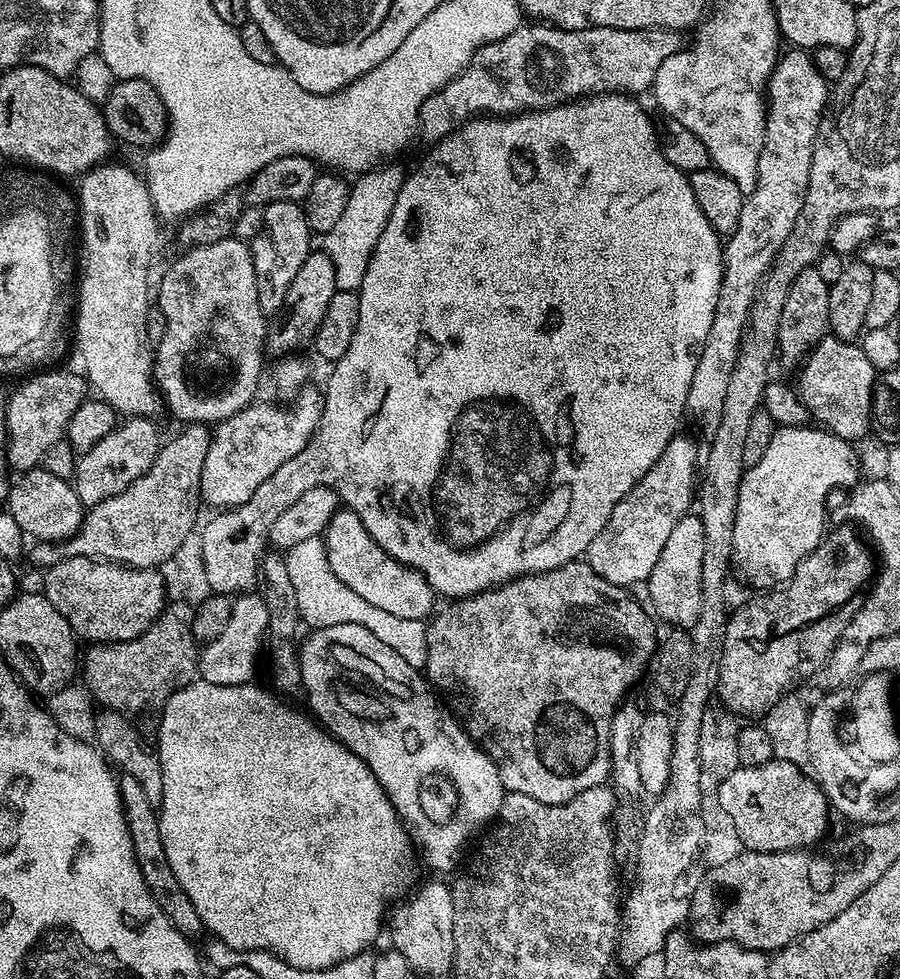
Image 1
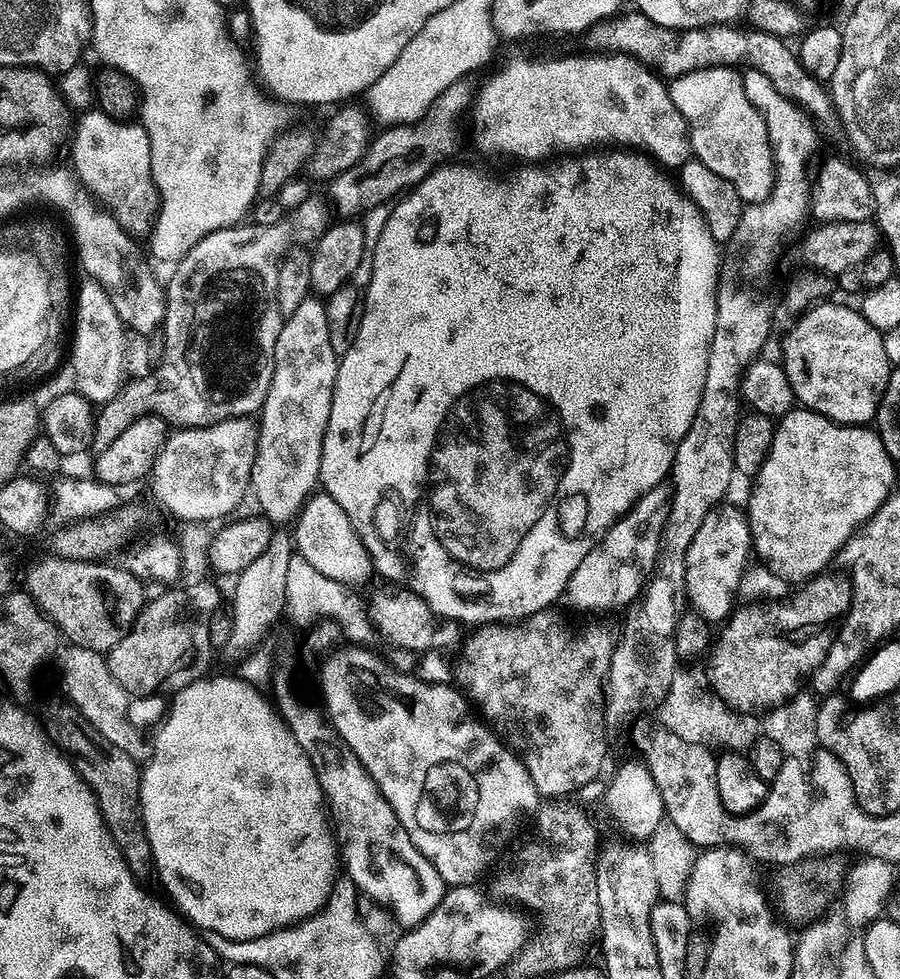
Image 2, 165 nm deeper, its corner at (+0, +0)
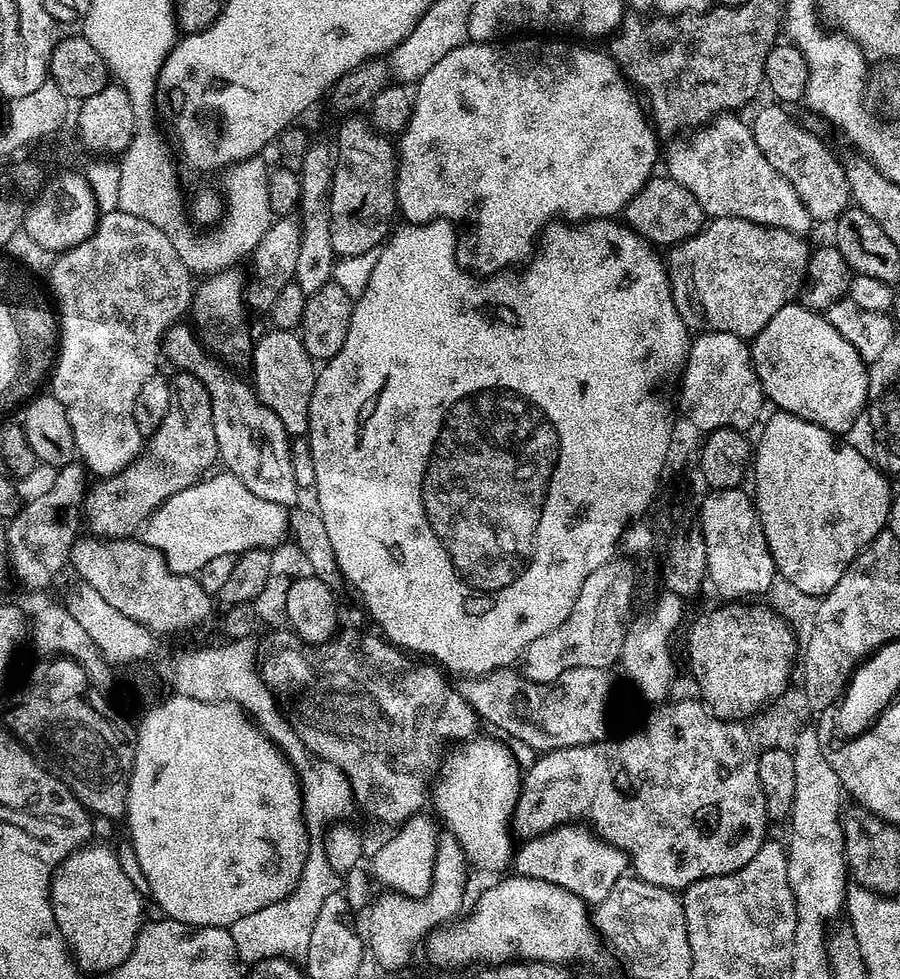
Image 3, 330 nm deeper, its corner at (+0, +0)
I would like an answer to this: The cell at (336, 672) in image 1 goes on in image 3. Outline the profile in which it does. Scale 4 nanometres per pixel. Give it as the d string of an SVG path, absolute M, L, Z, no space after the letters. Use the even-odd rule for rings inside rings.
M480 734L461 743L457 747L460 749L443 761L434 784L434 808L436 804L437 814L444 819L443 827L453 832L469 865L484 872L500 872L514 860L510 825L520 797L522 768L516 765L505 741L500 740Z

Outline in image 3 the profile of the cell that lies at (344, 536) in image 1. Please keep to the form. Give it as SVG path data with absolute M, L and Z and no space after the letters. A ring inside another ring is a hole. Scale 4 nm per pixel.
M220 470L174 494L164 505L156 509L143 525L142 540L163 554L172 572L180 576L190 576L199 573L200 568L206 566L206 562L212 561L213 558L218 558L218 554L230 554L235 557L252 548L276 550L284 539L289 539L288 514L289 509L284 505L258 498L234 474Z

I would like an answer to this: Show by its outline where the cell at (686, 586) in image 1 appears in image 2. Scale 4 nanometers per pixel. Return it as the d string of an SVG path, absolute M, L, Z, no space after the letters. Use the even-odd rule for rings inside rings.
M729 502L721 503L710 510L706 518L702 518L702 526L698 526L698 534L694 534L694 542L690 542L690 550L686 554L686 574L684 575L683 591L688 592L688 600L693 609L700 613L703 620L716 626L727 621L734 611L737 603L737 592L739 590L739 580L750 565L750 559L754 552L752 543L752 532L748 528L748 518L743 511L740 512Z

